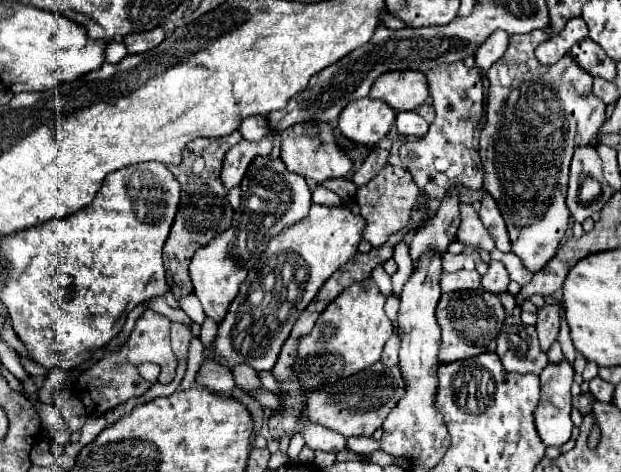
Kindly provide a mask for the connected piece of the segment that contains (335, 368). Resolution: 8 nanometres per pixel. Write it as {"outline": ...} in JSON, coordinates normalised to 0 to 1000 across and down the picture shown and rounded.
{"outline":[[[586,591],[580,600],[570,600],[564,608],[557,608],[528,650],[525,659],[519,659],[519,667],[512,672],[499,714],[486,714],[480,722],[480,765],[473,773],[473,786],[480,786],[480,807],[490,824],[509,824],[515,816],[525,816],[525,811],[538,811],[551,799],[564,799],[602,769],[612,765],[612,752],[615,752],[615,735],[618,727],[634,710],[634,689],[631,680],[622,672],[622,659],[618,659],[618,642],[622,642],[622,629],[612,621],[609,604],[599,595],[599,591]]]}

